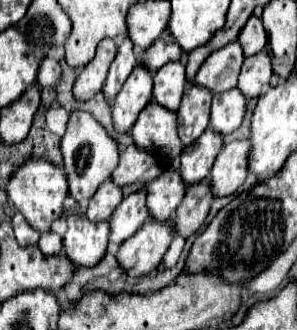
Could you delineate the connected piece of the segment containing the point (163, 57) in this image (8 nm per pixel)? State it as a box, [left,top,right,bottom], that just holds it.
[138,37,184,71]

